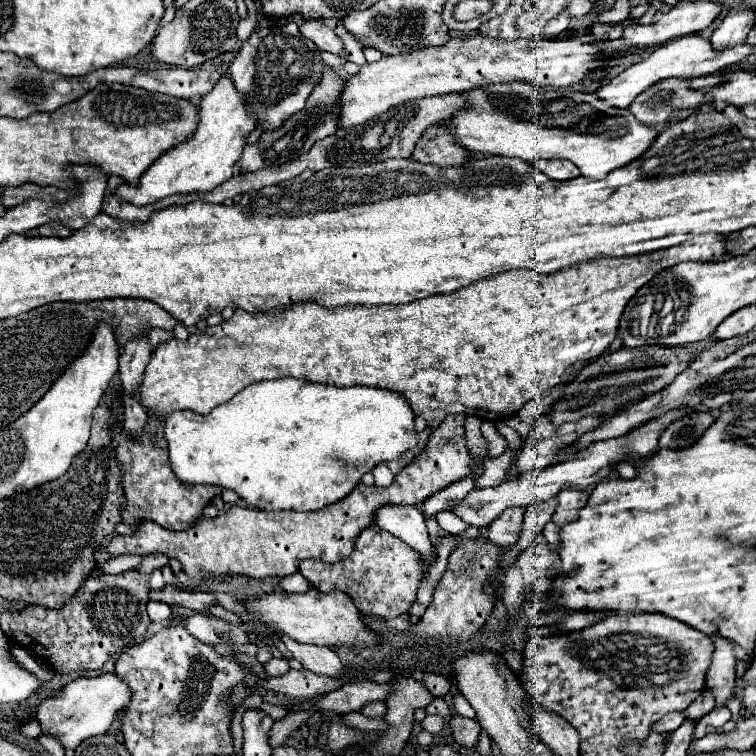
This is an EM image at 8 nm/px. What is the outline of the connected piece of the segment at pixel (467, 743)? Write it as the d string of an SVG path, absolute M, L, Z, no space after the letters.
M453 714L449 720L449 728L451 728L453 742L457 742L459 746L465 746L465 748L477 746L477 740L481 734L481 726L477 724L477 720L469 720L469 718Z

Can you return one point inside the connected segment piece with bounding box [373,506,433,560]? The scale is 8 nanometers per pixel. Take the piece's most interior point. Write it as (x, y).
(408, 524)

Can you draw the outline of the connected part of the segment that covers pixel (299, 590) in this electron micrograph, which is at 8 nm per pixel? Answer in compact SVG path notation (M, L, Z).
M299 572L283 578L281 586L283 586L285 592L293 592L293 594L303 594L303 592L311 590L311 582L307 582Z

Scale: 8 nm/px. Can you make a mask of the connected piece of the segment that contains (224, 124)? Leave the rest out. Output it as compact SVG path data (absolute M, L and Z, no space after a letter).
M229 76L219 78L215 88L203 96L199 108L201 120L195 136L189 142L171 148L155 164L151 164L151 168L141 176L139 186L119 186L115 192L117 198L137 206L147 206L171 194L213 190L215 184L223 184L233 176L235 164L247 144L247 138L255 130L255 118L247 112L247 104L243 104L243 94L239 94Z

